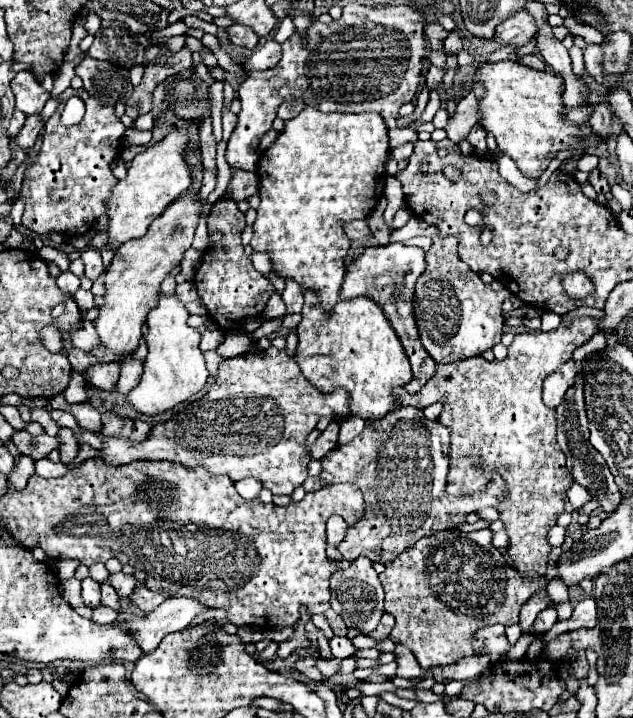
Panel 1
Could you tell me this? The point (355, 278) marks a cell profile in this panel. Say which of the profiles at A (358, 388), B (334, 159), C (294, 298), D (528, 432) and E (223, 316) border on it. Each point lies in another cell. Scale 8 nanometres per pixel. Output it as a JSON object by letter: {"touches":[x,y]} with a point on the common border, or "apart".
{"A":{"touches":[390,325]},"B":{"touches":[342,284]},"C":"apart","D":{"touches":[423,385]},"E":"apart"}

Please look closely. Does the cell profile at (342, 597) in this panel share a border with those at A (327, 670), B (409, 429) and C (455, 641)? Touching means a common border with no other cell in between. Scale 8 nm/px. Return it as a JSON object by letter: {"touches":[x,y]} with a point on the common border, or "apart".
{"A":"apart","B":{"touches":[364,556]},"C":{"touches":[383,591]}}

